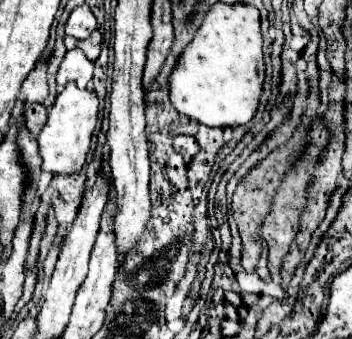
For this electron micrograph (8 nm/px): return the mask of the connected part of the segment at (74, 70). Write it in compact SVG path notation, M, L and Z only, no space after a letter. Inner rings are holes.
M80 49L66 51L58 73L56 73L56 85L64 87L68 81L74 81L80 89L86 87L86 83L92 79L94 63L86 59L86 55Z

